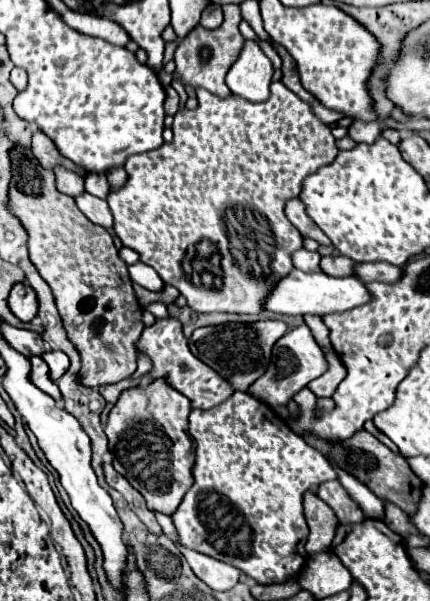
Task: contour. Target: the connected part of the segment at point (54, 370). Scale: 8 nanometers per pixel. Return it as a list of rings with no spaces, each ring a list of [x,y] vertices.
[[[61,350],[45,352],[45,354],[43,354],[43,360],[47,362],[47,366],[49,366],[49,376],[51,376],[53,380],[61,378],[61,376],[67,372],[67,368],[69,368],[69,358],[67,358],[67,354],[63,354]]]

